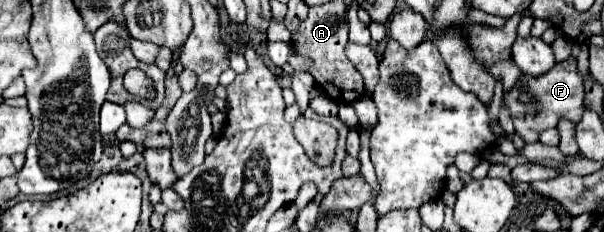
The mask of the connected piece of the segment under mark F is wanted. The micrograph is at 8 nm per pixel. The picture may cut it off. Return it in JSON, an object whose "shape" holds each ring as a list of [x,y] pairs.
{"shape":[[[569,56],[563,62],[557,62],[553,66],[553,70],[549,70],[547,74],[539,76],[539,78],[531,78],[525,76],[525,86],[529,86],[531,94],[533,94],[533,104],[521,104],[519,92],[511,90],[505,94],[503,104],[507,106],[511,120],[515,124],[515,132],[525,140],[525,144],[537,142],[537,134],[547,130],[547,128],[555,128],[557,122],[561,118],[571,118],[573,122],[579,122],[583,112],[585,112],[585,102],[583,102],[583,78],[577,72],[577,58]]]}

